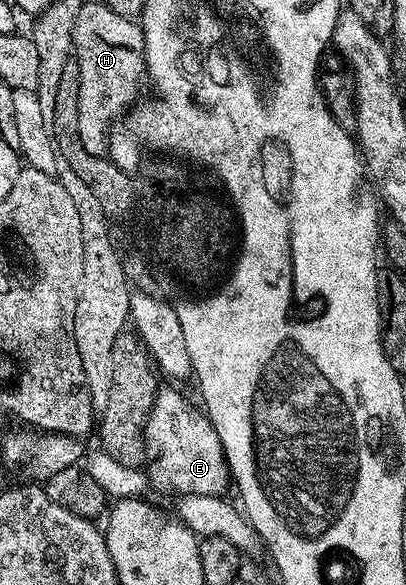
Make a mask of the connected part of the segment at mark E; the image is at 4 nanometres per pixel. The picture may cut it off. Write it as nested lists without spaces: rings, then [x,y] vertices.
[[[167,388],[160,389],[159,394],[155,397],[155,403],[153,404],[153,408],[151,409],[151,414],[147,417],[147,424],[145,427],[145,438],[148,443],[151,442],[155,445],[155,455],[150,455],[149,461],[145,466],[145,473],[147,476],[147,480],[152,491],[160,490],[161,493],[167,494],[175,494],[175,495],[185,495],[185,494],[200,494],[201,496],[209,496],[209,495],[222,495],[224,493],[223,489],[226,486],[229,486],[229,469],[227,456],[223,451],[223,445],[221,444],[221,440],[217,436],[217,432],[213,428],[213,424],[211,423],[211,419],[207,417],[206,413],[200,412],[198,409],[194,410],[193,407],[187,403],[187,398],[182,394],[179,390],[167,390]]]

